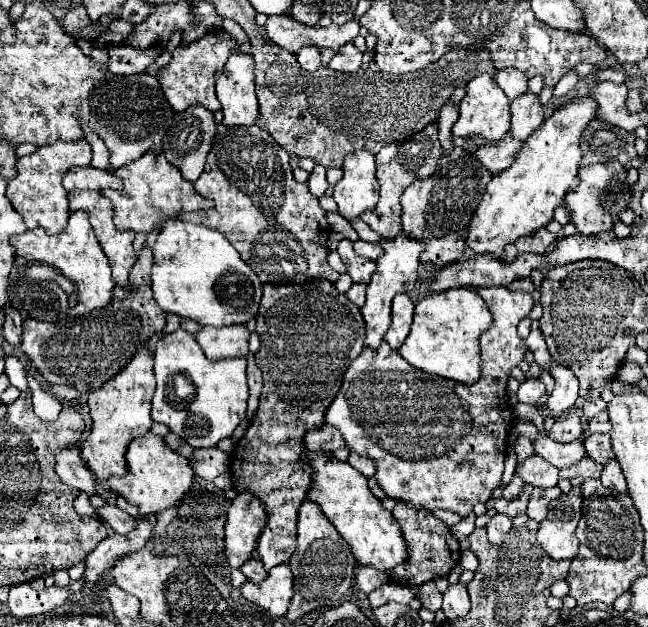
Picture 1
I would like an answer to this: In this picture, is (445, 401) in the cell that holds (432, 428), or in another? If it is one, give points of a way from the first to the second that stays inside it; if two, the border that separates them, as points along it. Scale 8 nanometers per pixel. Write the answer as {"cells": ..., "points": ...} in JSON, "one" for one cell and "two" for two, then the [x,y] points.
{"cells":"one","points":[[439,414]]}

